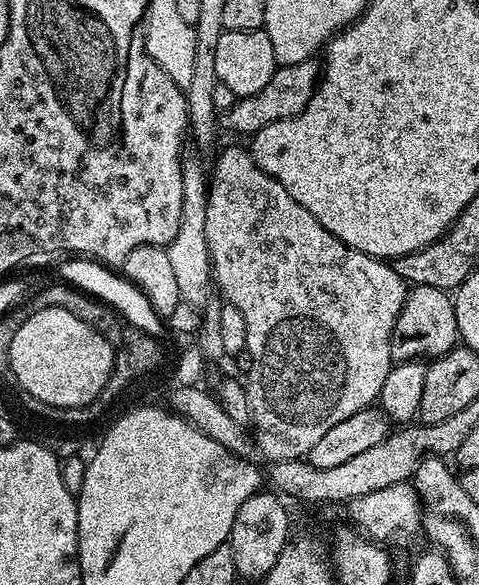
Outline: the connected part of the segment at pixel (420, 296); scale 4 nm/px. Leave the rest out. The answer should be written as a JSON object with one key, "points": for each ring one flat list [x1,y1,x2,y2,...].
{"points":[[413,286,406,293,405,303,391,332,391,356,394,363,440,358,458,345,453,299,446,291,430,286]]}

